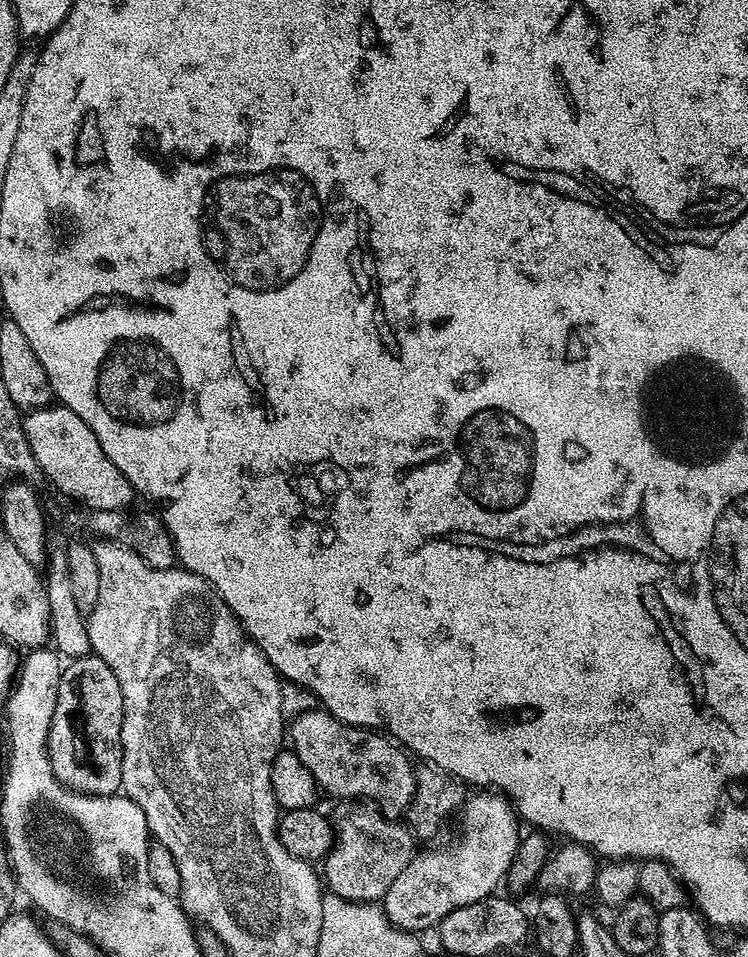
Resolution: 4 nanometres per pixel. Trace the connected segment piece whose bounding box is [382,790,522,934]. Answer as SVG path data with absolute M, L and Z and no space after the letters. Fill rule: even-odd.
M480 790L475 794L477 796L469 795L462 805L464 817L460 820L460 840L454 841L441 852L436 848L428 848L425 852L417 851L406 870L402 870L398 878L394 878L394 886L390 886L390 890L384 895L382 907L395 928L402 928L413 934L420 934L423 928L435 929L452 909L485 900L487 896L493 895L499 889L496 887L499 884L501 887L502 881L510 872L512 861L516 858L516 849L522 839L518 813L503 795L493 794L488 790Z

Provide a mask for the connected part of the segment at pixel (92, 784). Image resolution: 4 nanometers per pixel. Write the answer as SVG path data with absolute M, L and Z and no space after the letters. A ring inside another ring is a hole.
M95 654L87 656L78 656L71 661L72 664L63 669L60 674L60 681L56 687L56 705L54 706L54 718L48 727L48 760L52 763L52 773L57 776L60 783L75 788L77 792L84 792L87 796L114 796L121 791L122 788L122 742L120 735L122 734L122 722L124 721L124 699L122 698L122 686L118 682L118 678L114 678L114 670L110 670L110 666L106 666L106 662L102 662L102 658Z

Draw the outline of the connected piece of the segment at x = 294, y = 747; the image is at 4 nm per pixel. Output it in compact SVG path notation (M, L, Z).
M313 710L291 717L286 732L290 737L291 751L296 753L300 764L310 770L321 793L329 792L332 796L340 796L336 798L341 801L363 801L367 798L375 802L384 815L393 818L399 817L399 812L407 813L411 809L412 795L416 792L416 768L411 764L413 761L409 753L393 743L387 735L370 728L356 728L352 724L342 722L327 710Z

